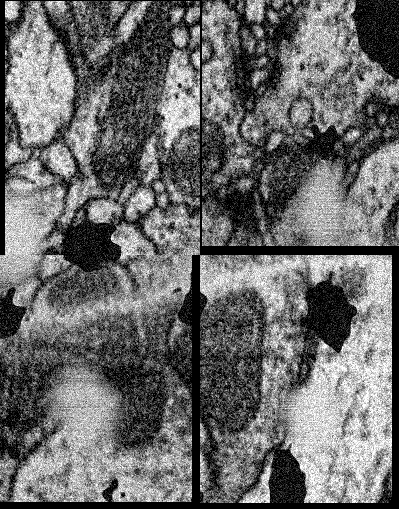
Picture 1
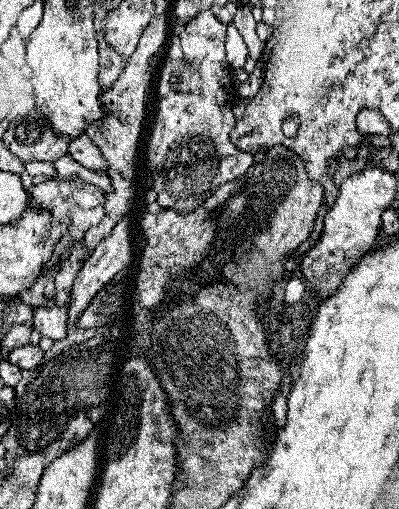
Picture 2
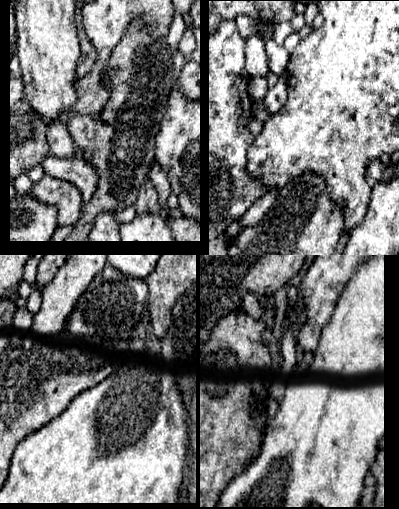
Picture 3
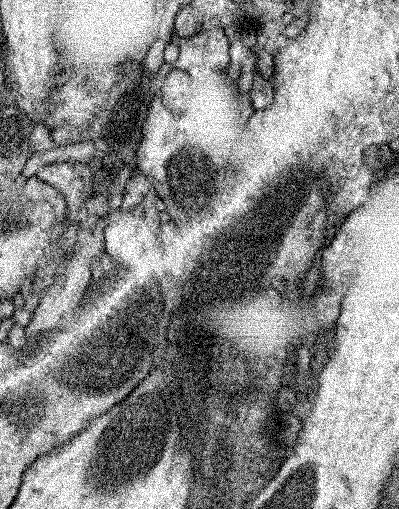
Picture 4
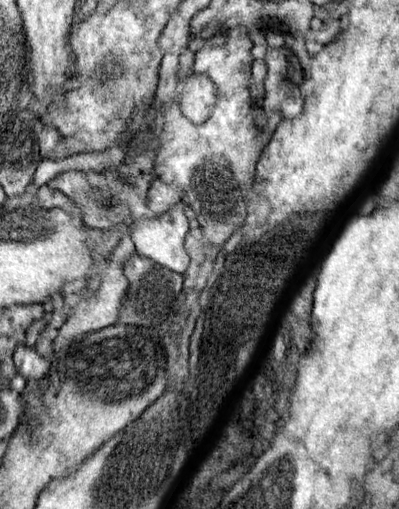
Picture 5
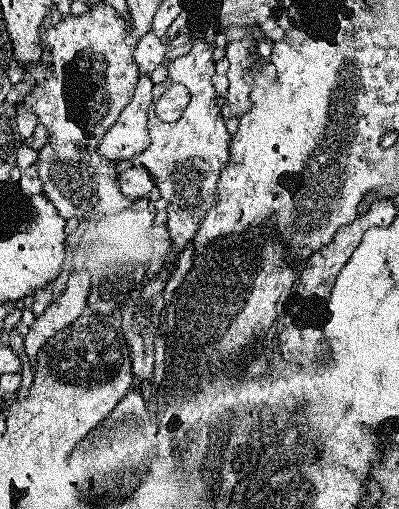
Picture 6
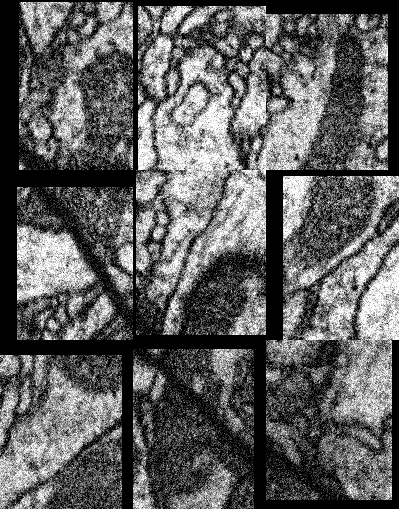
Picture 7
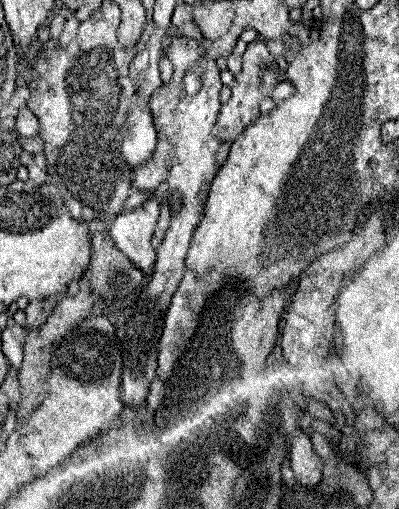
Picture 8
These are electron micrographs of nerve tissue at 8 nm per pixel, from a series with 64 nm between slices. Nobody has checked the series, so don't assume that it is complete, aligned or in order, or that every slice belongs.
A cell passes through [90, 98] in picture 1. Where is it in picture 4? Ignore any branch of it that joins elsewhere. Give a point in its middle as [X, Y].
[117, 132]

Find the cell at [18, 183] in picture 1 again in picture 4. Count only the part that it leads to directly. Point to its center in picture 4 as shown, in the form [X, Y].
[72, 179]

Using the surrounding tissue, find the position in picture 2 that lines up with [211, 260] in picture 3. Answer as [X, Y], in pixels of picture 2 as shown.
[212, 237]

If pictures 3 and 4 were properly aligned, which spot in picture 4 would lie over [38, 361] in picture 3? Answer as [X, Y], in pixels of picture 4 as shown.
[46, 379]

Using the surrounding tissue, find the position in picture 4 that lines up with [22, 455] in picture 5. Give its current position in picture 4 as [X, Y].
[9, 434]

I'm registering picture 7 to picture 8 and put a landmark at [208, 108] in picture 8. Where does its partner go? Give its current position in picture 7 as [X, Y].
[219, 117]

